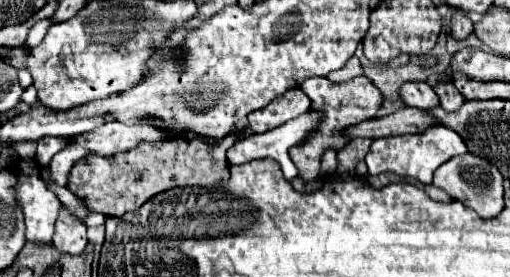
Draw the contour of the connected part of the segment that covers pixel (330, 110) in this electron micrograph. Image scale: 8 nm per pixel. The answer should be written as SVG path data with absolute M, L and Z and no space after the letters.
M310 77L302 83L302 91L312 101L310 109L318 111L322 115L322 123L316 125L314 131L310 131L298 145L294 145L290 149L290 159L298 167L300 177L304 181L314 181L320 173L320 159L322 159L324 151L344 149L352 139L342 137L342 131L346 131L348 127L358 125L362 121L374 119L380 105L382 105L382 93L368 77L356 77L356 79L346 81L346 83L332 83L326 77Z

